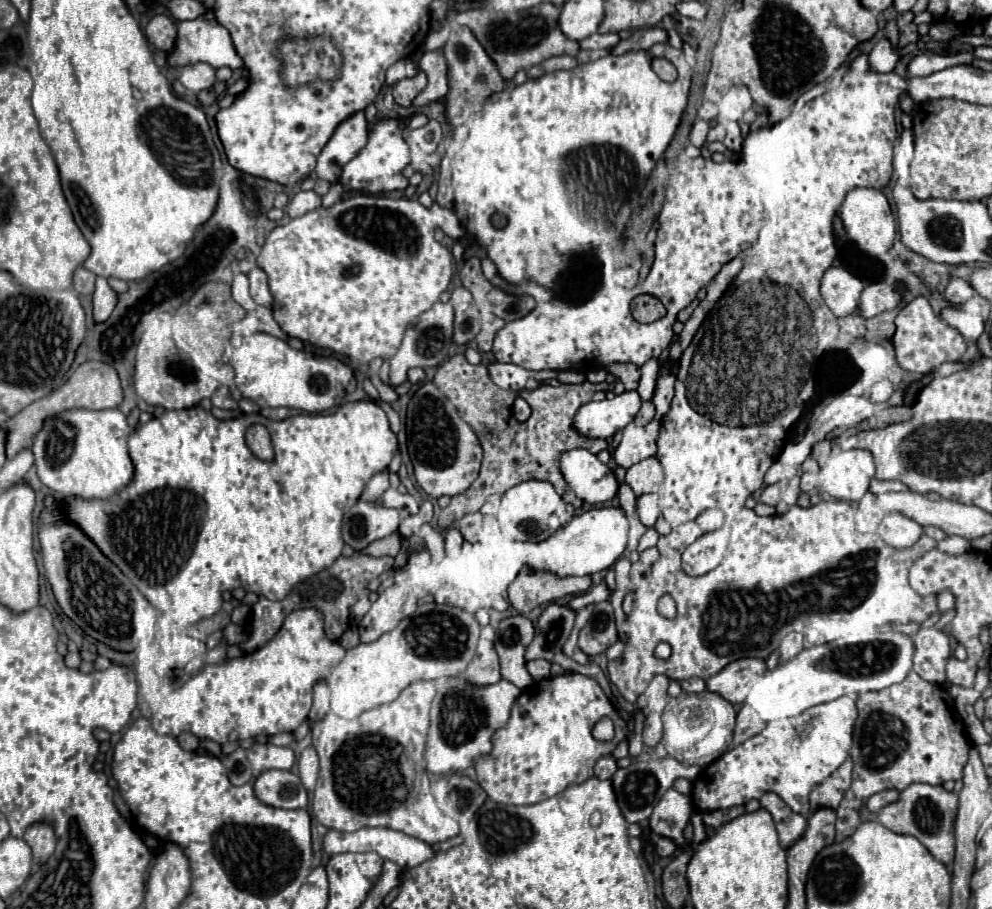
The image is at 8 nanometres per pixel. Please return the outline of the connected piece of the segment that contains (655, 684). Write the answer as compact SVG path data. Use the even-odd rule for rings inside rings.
M656 675L652 679L652 683L648 685L648 689L644 691L650 711L662 711L666 707L666 703L668 703L668 695L666 695L668 683L670 683L670 679L666 675Z

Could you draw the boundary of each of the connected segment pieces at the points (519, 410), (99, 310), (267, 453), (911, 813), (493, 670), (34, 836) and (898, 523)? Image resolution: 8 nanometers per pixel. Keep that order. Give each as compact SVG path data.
M516 397L512 409L514 409L514 417L516 417L516 421L520 421L520 423L524 423L524 421L530 417L530 413L532 413L530 405L528 405L522 397Z
M104 277L96 279L96 289L92 295L92 319L94 323L104 323L118 303L118 293L108 285Z
M252 425L246 431L246 443L250 447L250 451L262 459L262 461L272 461L274 459L274 449L270 443L270 435L266 431L266 427L262 425Z
M914 783L900 793L896 803L886 805L878 819L884 827L900 835L916 837L940 863L948 865L954 861L954 815L958 811L956 793L948 793L944 787L930 787L926 783Z
M486 625L480 635L478 653L470 667L464 673L464 679L472 685L494 685L500 681L500 663L494 649L494 629L492 625Z
M34 823L26 829L24 833L26 843L32 847L32 855L36 863L44 863L56 847L56 835L54 835L54 827L50 823Z
M888 513L880 527L878 527L878 535L890 545L890 547L912 547L920 535L922 535L924 527L918 525L914 519L904 517L902 513Z

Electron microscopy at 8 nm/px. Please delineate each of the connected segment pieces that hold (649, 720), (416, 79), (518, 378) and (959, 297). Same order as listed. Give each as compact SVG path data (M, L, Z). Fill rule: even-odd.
M650 713L646 717L646 725L644 725L644 743L648 747L656 747L656 743L662 739L662 721L656 713Z
M418 69L418 73L414 77L406 77L402 81L398 81L394 85L394 99L398 105L404 105L404 107L410 107L412 105L412 99L424 89L426 85L426 75Z
M496 361L496 363L490 363L488 367L490 367L490 379L498 379L500 387L510 387L512 391L522 391L530 377L530 371L512 363Z
M954 279L944 289L944 301L948 305L954 305L954 307L966 303L972 297L974 297L974 289L964 279Z

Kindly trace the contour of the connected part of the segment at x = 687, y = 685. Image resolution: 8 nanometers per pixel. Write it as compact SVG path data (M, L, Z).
M694 677L694 679L686 679L686 681L680 681L680 687L682 687L684 691L688 691L688 693L702 693L702 691L706 689L704 681L698 679L698 677Z

